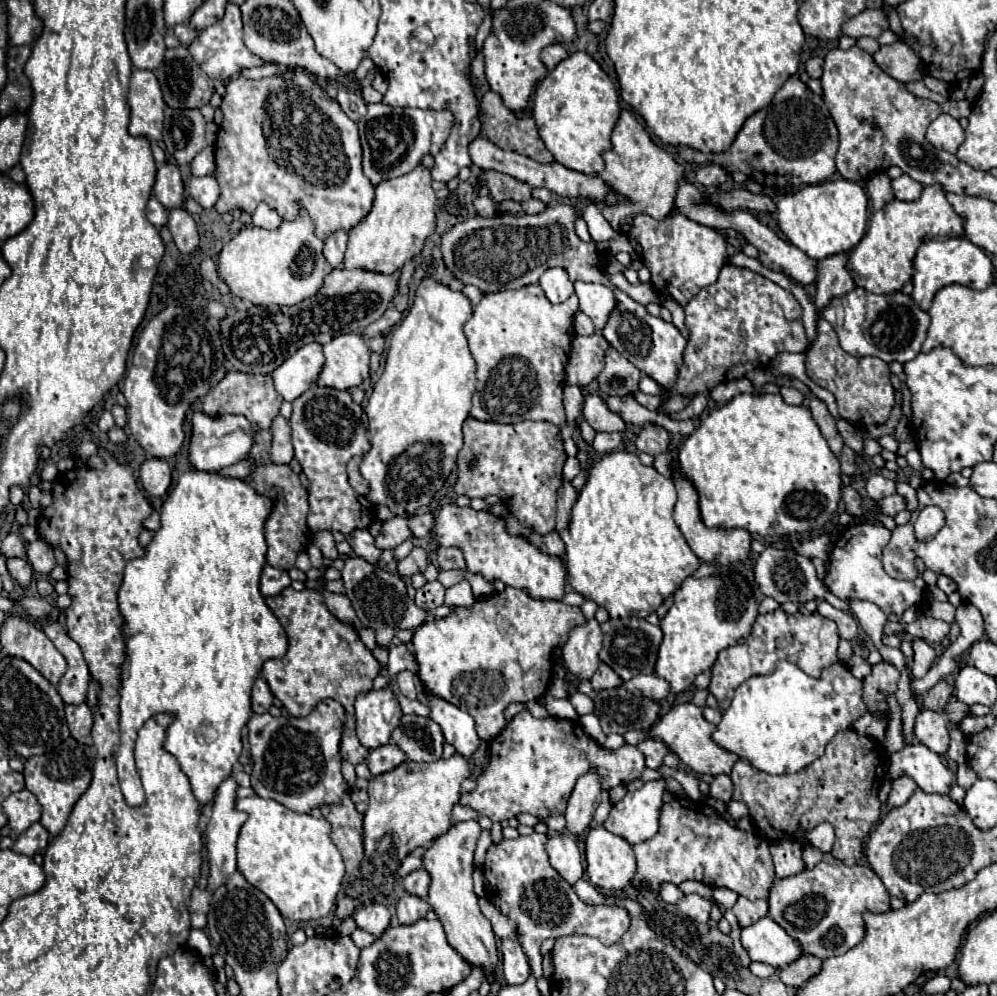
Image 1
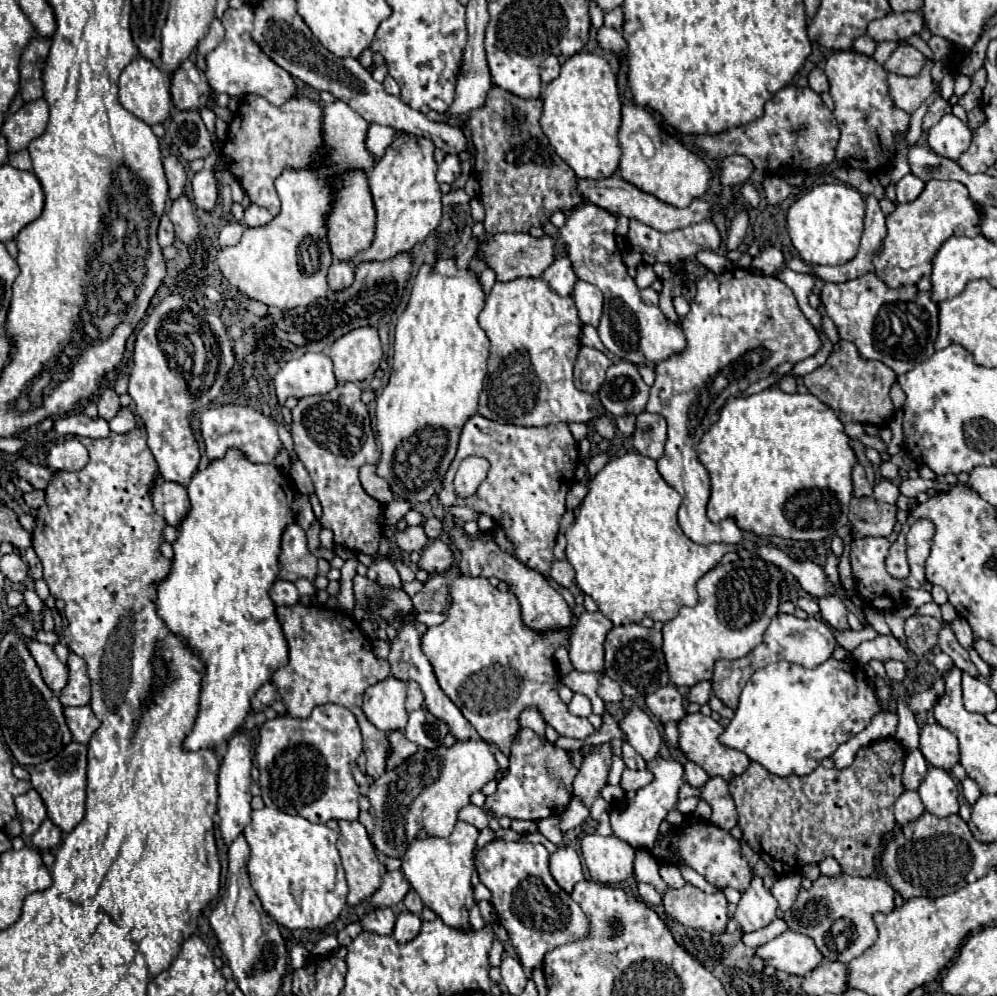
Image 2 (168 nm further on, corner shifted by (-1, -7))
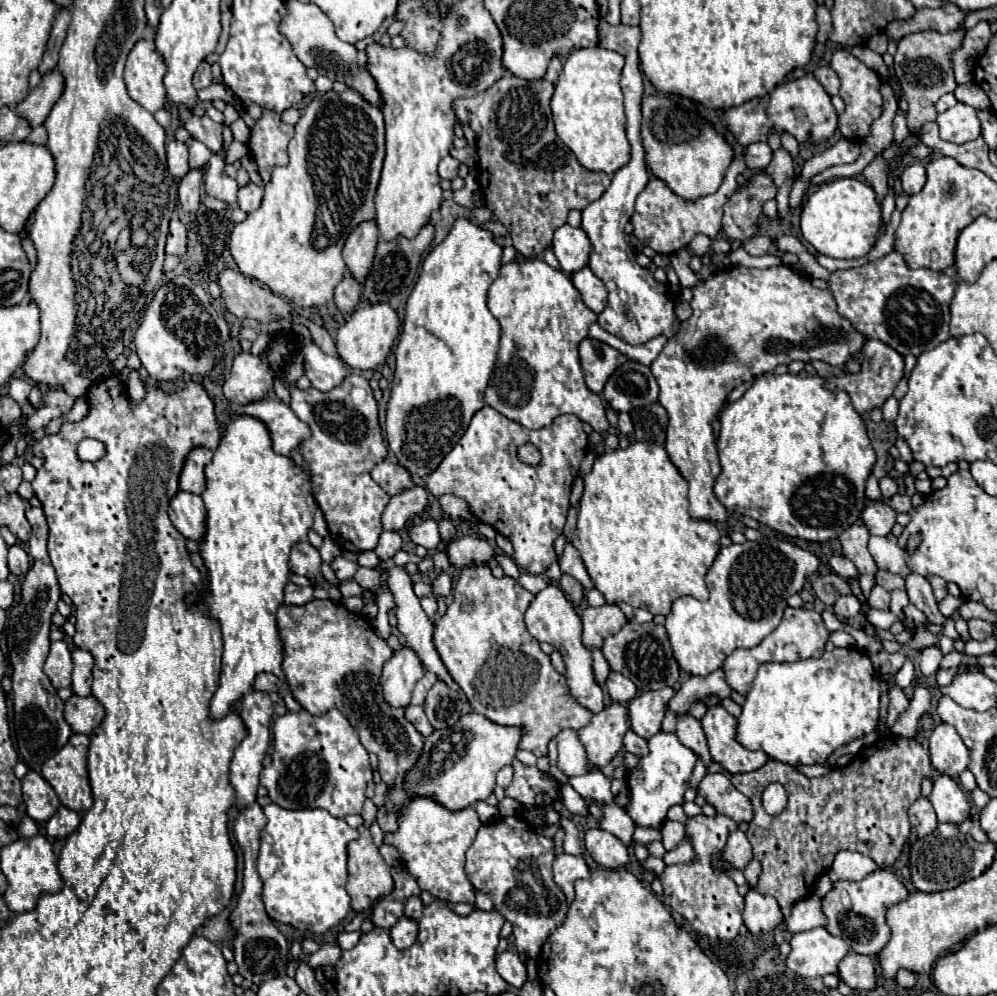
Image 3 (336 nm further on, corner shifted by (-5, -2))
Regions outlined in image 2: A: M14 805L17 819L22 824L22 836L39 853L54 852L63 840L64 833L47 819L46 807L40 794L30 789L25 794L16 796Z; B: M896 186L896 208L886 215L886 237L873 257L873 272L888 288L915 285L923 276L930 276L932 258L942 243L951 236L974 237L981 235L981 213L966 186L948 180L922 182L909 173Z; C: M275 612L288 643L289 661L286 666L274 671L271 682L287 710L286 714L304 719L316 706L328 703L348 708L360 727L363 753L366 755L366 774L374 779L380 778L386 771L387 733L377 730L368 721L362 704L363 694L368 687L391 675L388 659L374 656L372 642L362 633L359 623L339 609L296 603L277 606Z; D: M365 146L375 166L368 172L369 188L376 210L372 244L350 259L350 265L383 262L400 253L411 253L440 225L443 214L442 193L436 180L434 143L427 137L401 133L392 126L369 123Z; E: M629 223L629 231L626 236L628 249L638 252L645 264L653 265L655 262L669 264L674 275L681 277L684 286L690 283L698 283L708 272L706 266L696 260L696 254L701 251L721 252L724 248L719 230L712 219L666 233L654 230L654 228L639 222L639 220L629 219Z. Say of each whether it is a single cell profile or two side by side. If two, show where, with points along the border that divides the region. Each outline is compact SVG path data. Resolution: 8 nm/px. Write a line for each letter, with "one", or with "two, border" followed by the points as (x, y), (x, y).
A: two, border (47, 819), (36, 829), (27, 840)
B: two, border (925, 183), (921, 192), (914, 199), (897, 204)
C: one
D: two, border (401, 133), (388, 148), (376, 163)
E: one

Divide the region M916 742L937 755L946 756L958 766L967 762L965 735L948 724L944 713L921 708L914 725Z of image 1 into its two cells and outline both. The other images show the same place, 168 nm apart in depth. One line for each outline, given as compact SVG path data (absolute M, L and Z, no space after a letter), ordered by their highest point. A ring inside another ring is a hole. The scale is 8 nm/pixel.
M921 708L915 721L914 736L916 742L925 745L937 755L946 756L950 745L950 736L948 721L946 721L944 713Z
M948 724L948 730L950 745L949 749L946 751L946 758L952 759L958 766L962 765L962 763L967 762L965 735L959 728L955 728L951 724Z

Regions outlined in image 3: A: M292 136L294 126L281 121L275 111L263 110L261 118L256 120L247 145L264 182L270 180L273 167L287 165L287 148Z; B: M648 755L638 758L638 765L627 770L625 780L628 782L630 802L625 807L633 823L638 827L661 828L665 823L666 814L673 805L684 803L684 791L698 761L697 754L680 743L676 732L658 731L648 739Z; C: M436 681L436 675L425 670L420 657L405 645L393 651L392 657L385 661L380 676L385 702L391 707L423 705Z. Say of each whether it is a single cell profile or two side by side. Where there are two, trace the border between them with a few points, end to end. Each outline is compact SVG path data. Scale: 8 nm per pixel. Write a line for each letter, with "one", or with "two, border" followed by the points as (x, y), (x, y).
A: one
B: one
C: two, border (427, 671), (413, 686), (409, 700), (410, 703)

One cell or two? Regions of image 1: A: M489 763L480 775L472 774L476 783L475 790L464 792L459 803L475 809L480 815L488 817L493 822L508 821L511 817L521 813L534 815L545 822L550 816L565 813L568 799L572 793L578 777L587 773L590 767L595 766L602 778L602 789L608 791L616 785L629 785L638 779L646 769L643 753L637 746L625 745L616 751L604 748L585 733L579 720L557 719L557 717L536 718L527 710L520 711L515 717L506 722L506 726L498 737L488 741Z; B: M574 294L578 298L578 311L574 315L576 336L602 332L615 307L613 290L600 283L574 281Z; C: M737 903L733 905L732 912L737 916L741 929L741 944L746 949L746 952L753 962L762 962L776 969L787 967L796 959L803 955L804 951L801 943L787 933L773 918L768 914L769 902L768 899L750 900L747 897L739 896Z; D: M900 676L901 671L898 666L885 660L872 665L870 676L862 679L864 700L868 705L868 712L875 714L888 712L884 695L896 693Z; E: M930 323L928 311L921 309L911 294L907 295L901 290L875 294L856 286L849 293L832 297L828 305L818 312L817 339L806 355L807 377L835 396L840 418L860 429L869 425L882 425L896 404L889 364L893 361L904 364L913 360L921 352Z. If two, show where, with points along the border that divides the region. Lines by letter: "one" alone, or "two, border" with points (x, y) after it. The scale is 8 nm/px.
A: one
B: two, border (578, 310), (580, 309), (590, 319), (596, 331)
C: two, border (767, 913), (751, 924), (741, 927)
D: one
E: two, border (818, 316), (832, 327), (840, 346), (851, 355), (878, 356), (888, 364)

